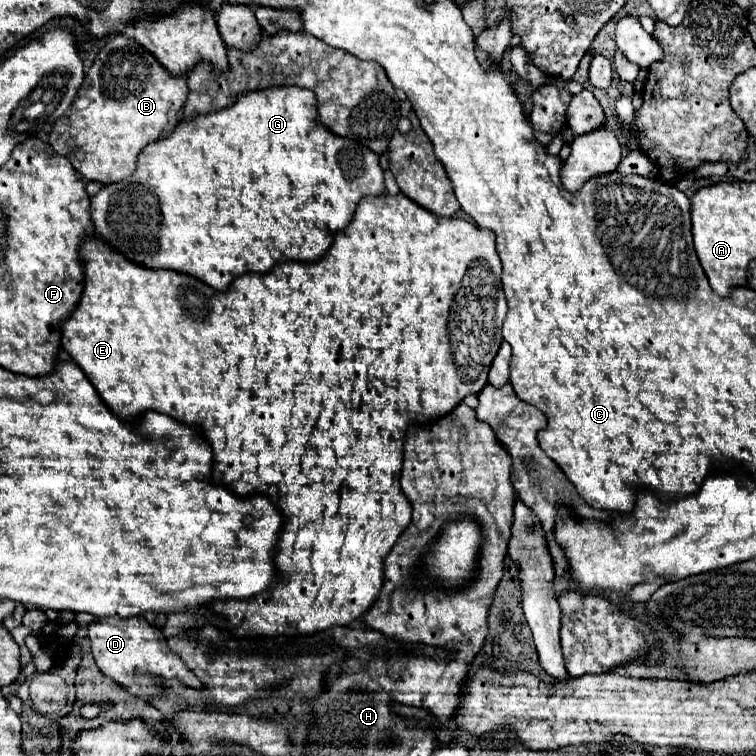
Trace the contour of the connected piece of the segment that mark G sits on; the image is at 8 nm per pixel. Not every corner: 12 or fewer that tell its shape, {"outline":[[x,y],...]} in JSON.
{"outline":[[298,86],[148,144],[90,200],[134,264],[228,290],[316,262],[378,154]]}

